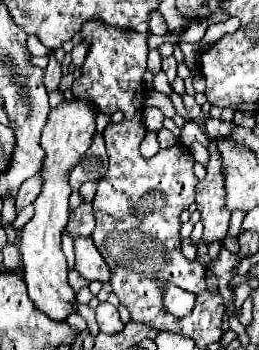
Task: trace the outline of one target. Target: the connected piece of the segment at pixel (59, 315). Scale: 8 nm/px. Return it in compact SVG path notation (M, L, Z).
M74 97L72 101L62 101L58 107L50 109L48 123L42 131L42 149L46 151L44 167L40 175L44 177L42 191L34 201L34 217L22 227L20 233L20 253L24 265L24 281L28 285L28 297L54 321L66 321L68 315L76 313L76 293L68 285L68 263L60 247L60 235L68 223L68 197L70 183L68 173L86 153L96 131L96 107L88 99Z

